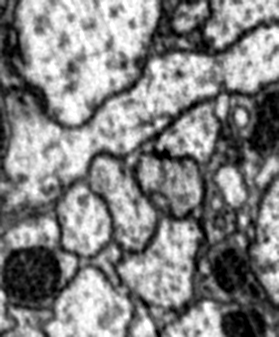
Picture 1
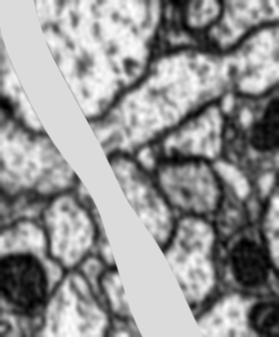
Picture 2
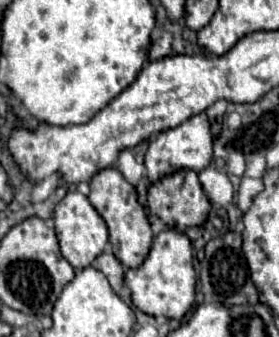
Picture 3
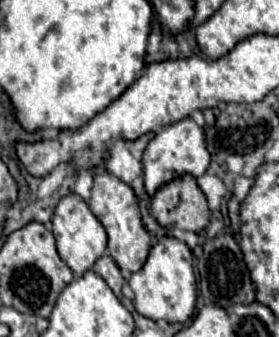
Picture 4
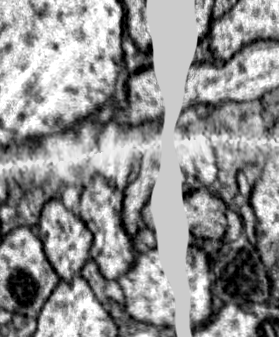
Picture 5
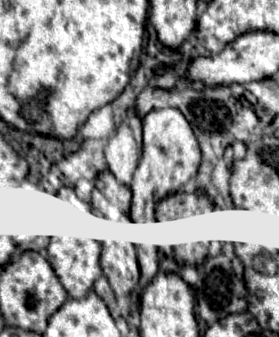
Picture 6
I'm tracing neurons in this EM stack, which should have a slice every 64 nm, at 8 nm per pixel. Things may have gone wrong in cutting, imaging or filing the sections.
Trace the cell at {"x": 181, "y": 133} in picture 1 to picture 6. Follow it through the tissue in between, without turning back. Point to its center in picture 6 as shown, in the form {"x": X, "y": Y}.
{"x": 172, "y": 153}

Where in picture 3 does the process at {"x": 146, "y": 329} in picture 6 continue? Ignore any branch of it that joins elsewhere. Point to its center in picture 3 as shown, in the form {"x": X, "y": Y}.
{"x": 164, "y": 287}

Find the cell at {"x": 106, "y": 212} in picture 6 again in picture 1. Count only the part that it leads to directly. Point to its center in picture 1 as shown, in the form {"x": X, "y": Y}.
{"x": 135, "y": 218}

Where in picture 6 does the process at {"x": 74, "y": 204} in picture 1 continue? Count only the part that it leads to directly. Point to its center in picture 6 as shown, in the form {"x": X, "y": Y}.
{"x": 76, "y": 256}

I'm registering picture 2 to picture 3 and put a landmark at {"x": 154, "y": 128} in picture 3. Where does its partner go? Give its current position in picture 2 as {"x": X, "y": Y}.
{"x": 164, "y": 124}

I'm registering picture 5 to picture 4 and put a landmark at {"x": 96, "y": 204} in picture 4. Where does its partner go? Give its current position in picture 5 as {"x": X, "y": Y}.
{"x": 85, "y": 204}

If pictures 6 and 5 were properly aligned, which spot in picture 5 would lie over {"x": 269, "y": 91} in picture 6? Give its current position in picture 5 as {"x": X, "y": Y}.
{"x": 266, "y": 104}

